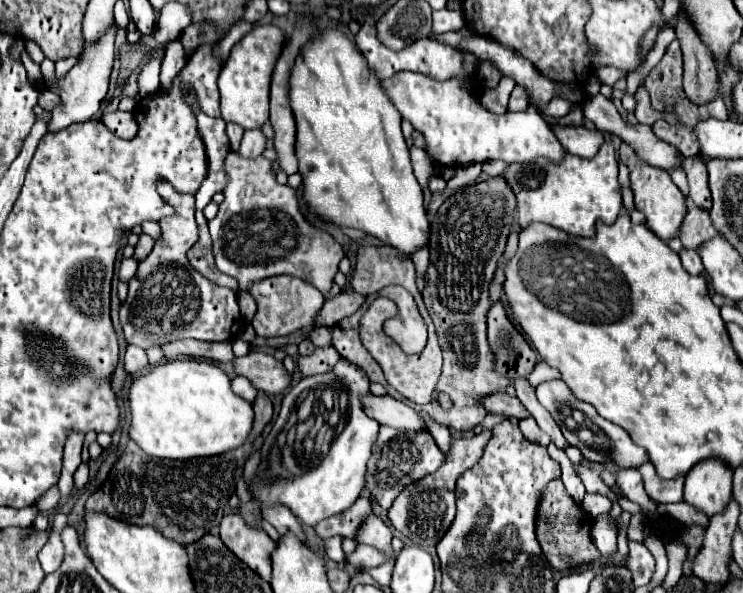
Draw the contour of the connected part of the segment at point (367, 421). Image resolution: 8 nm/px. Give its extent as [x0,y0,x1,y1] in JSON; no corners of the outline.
[248,360,378,528]

